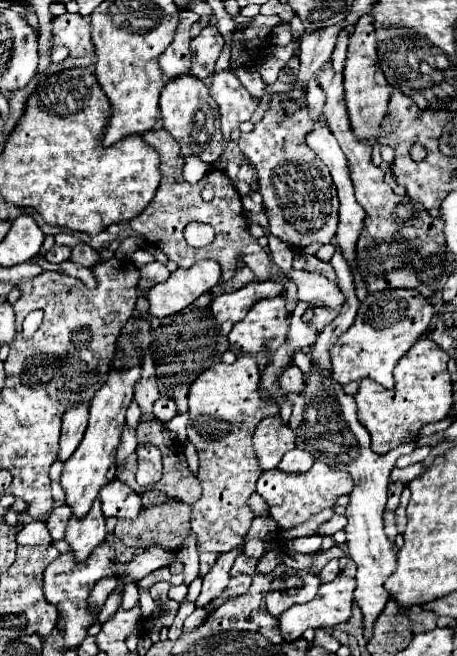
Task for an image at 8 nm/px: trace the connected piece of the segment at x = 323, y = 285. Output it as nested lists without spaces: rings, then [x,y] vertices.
[[[280,270],[280,278],[288,278],[298,286],[298,298],[302,302],[322,300],[328,308],[338,310],[344,304],[344,296],[334,282],[324,278],[322,274],[304,272],[304,270]]]

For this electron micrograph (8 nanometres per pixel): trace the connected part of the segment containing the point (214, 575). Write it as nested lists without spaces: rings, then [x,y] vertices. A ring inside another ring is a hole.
[[[232,550],[232,552],[226,552],[218,558],[218,562],[214,564],[214,568],[202,578],[204,580],[204,586],[202,586],[202,592],[196,600],[196,608],[204,608],[208,606],[214,598],[218,598],[222,594],[222,590],[228,586],[228,580],[230,580],[230,568],[236,560],[236,556],[240,554],[242,550]]]

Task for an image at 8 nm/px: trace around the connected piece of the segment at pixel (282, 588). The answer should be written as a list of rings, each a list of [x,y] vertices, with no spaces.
[[[286,570],[272,582],[272,590],[266,594],[266,606],[272,616],[280,616],[294,604],[312,600],[318,592],[320,578],[306,570]]]

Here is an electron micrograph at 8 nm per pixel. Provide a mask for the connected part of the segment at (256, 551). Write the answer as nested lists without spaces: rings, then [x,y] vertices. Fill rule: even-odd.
[[[252,538],[245,544],[243,552],[246,552],[246,556],[261,558],[264,554],[264,542],[260,538]]]

